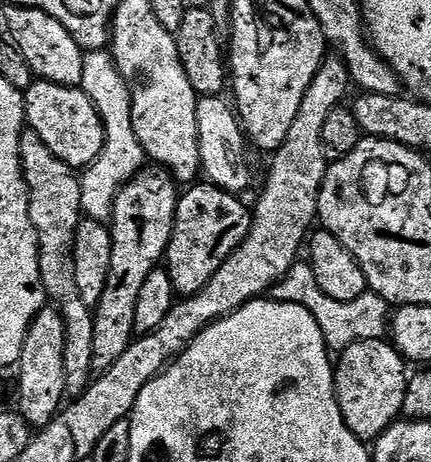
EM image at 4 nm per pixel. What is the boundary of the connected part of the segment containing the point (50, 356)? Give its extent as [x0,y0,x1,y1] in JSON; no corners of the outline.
[16,307,67,427]

